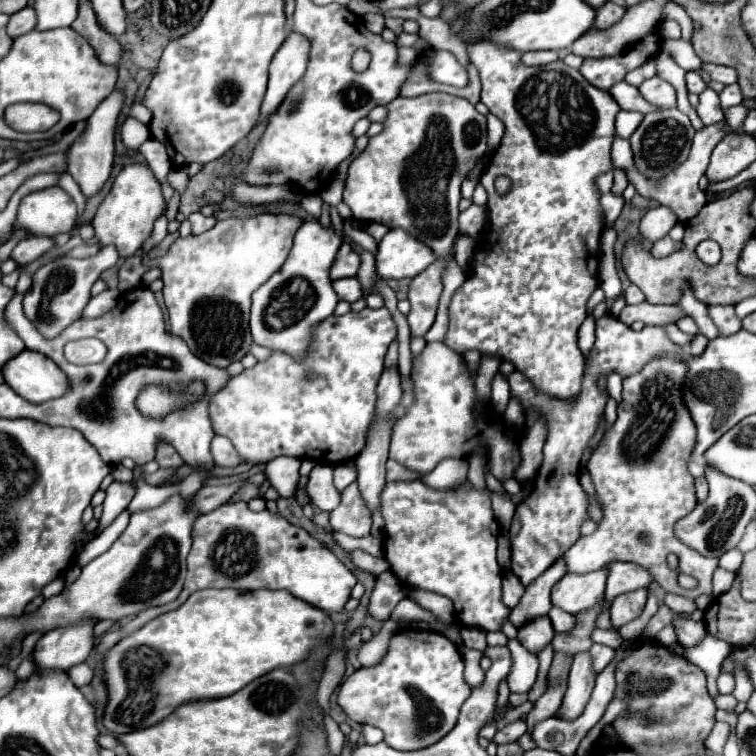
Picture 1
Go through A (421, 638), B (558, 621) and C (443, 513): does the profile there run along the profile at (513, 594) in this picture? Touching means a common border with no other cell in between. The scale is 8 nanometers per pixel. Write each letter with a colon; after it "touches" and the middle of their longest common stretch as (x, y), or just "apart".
A: apart
B: apart
C: touches (501, 593)

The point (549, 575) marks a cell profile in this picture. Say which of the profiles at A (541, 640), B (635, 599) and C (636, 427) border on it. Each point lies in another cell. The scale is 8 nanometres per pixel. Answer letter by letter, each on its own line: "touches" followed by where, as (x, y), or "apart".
A: touches (531, 619)
B: apart
C: touches (565, 563)

